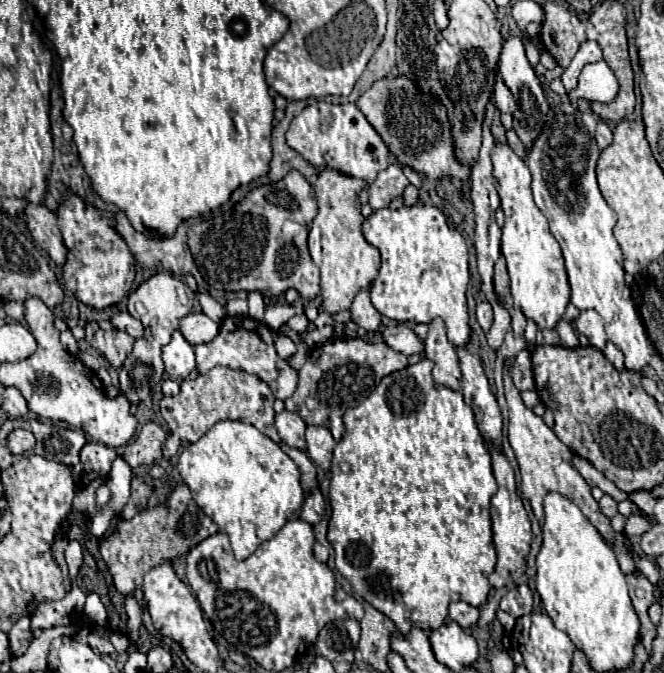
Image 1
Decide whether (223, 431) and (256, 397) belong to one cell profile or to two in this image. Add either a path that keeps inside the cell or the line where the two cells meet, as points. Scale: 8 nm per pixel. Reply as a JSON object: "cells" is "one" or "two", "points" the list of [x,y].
{"cells":"two","points":[[184,444],[198,442],[218,422],[233,420],[252,424],[262,434],[271,438],[276,444],[279,444],[282,450]]}

